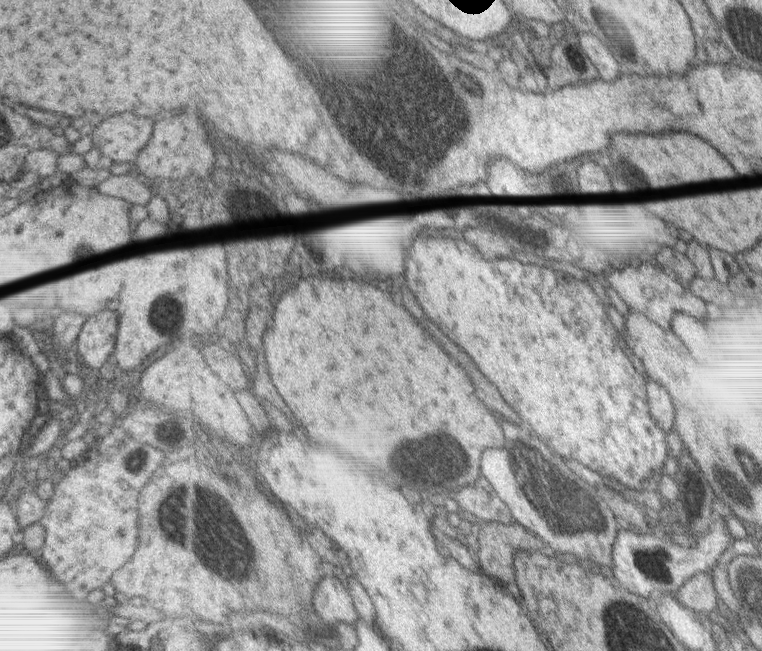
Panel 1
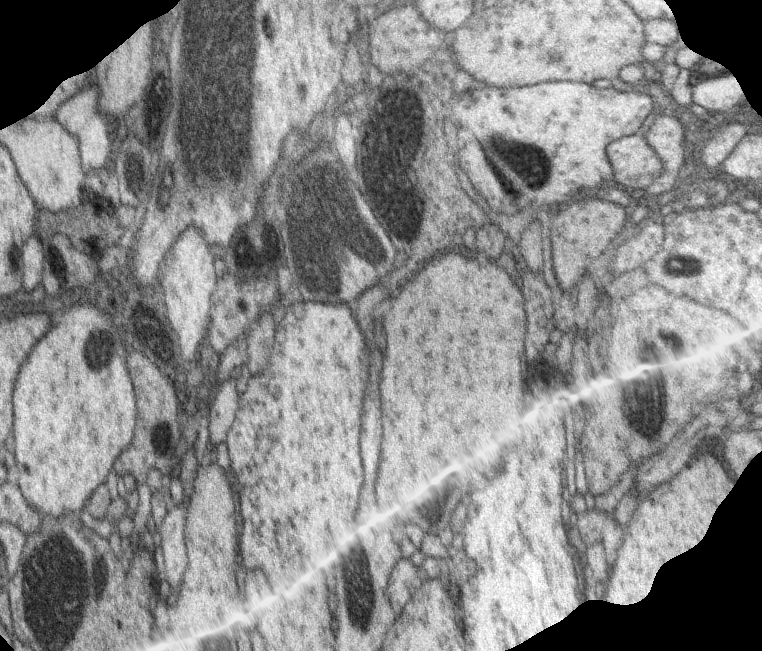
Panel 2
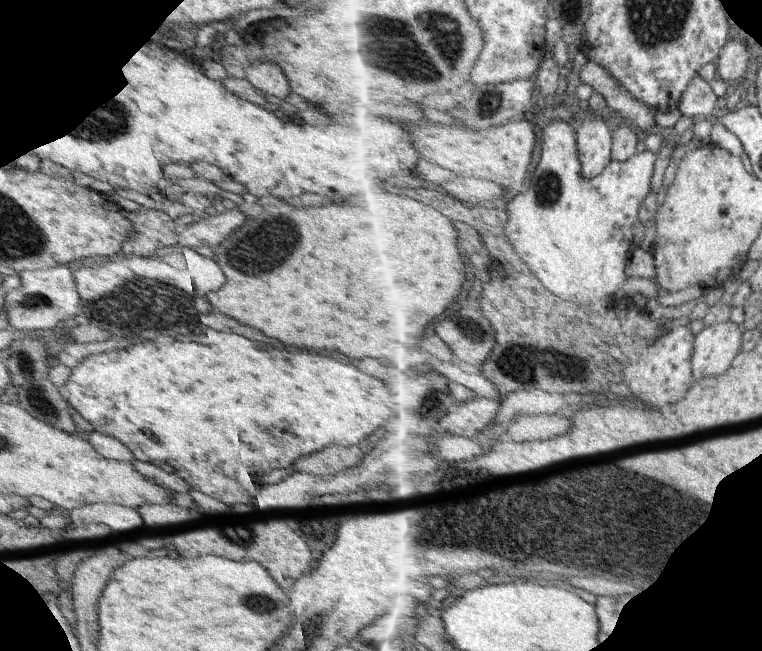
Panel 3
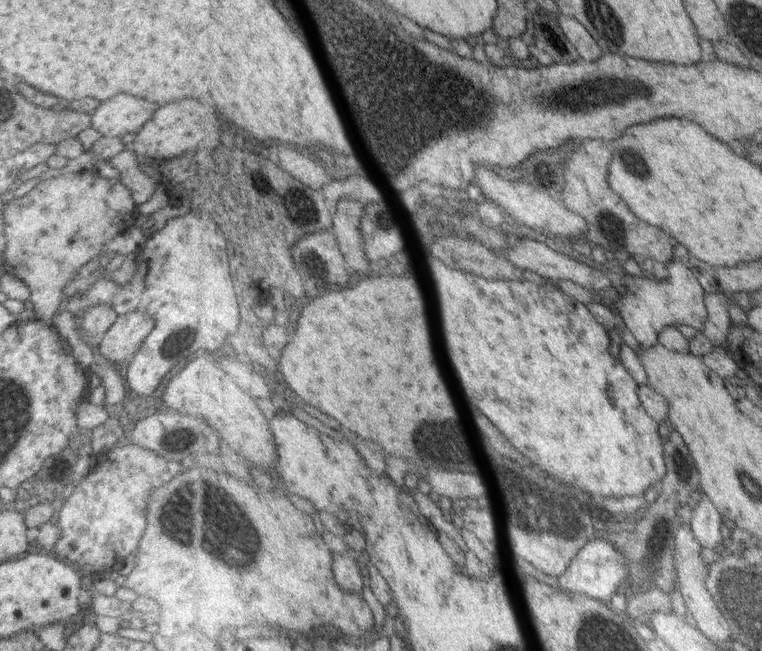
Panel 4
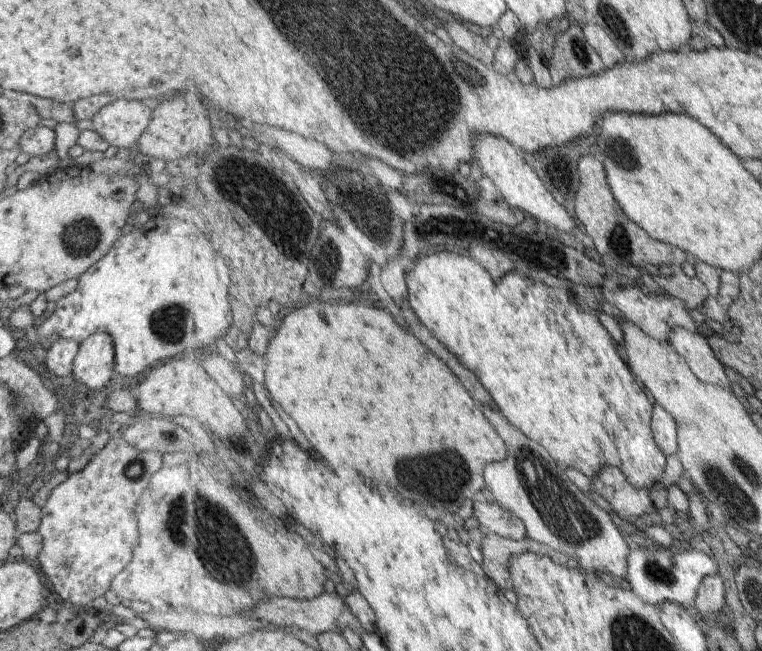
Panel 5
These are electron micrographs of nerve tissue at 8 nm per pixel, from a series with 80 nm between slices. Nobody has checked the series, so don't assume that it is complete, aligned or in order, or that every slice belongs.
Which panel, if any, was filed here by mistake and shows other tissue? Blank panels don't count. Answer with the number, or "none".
none

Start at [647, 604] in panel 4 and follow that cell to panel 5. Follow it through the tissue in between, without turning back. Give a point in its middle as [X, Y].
[712, 596]

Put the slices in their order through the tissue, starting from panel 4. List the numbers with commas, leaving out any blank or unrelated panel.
4, 3, 1, 5, 2

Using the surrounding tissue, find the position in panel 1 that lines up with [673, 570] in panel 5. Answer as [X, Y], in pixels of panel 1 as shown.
[672, 565]

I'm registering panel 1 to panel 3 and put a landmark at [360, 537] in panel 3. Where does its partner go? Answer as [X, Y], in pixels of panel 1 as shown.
[527, 153]

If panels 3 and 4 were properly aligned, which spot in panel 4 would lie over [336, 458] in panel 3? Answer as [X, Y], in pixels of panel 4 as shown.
[459, 261]

